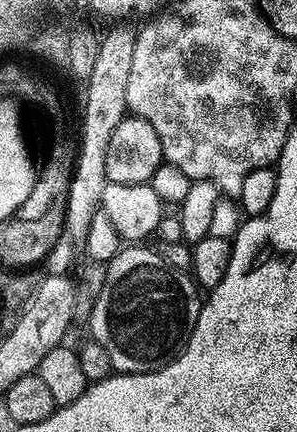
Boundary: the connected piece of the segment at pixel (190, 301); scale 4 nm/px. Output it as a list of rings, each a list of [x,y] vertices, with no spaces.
[[[123,247],[105,266],[104,285],[88,324],[89,336],[108,351],[111,370],[119,373],[154,373],[175,361],[188,343],[202,309],[199,286],[185,272],[170,269],[158,251],[142,248],[146,247]]]

